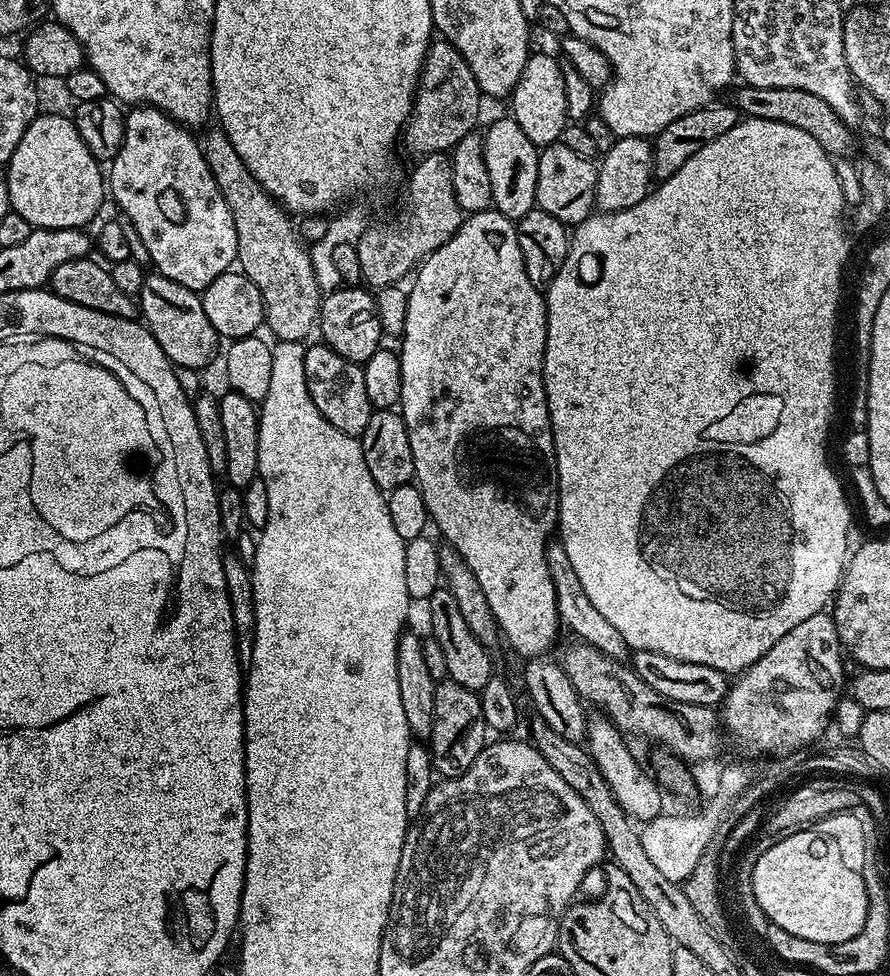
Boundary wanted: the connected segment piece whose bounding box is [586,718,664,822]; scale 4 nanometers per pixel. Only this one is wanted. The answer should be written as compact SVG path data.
M607 718L589 719L588 730L586 733L586 749L592 756L593 762L596 763L598 770L602 774L602 778L609 784L610 790L613 792L614 798L620 804L625 814L633 821L649 822L661 815L664 807L662 789L651 775L648 776L640 769L640 764L636 761L634 753L628 749L629 741L626 739L625 733L619 728L612 725L612 721Z

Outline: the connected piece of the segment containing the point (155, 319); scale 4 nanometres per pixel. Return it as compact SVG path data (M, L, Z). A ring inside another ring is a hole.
M148 274L138 294L138 312L158 346L162 346L162 354L166 354L177 369L204 368L211 362L218 337L214 326L210 326L210 318L206 318L206 310L202 310L197 293L165 276Z

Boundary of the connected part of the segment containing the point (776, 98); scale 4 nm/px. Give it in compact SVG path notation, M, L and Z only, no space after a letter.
M778 86L738 88L735 89L737 92L734 104L745 117L753 116L770 122L786 122L786 126L798 126L798 130L810 134L810 138L816 139L818 146L822 146L822 150L826 150L832 158L844 156L851 150L853 129L844 124L842 118L834 114L834 110L830 110L829 104L822 102L818 94L810 94L810 90L794 90Z

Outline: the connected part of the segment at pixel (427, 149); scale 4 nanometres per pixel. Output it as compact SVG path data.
M433 39L424 56L424 65L420 67L420 83L416 85L416 98L412 101L412 113L404 125L402 144L417 157L429 156L435 152L448 152L459 140L466 138L477 127L476 119L480 116L480 100L482 93L466 58L456 49L451 40Z

